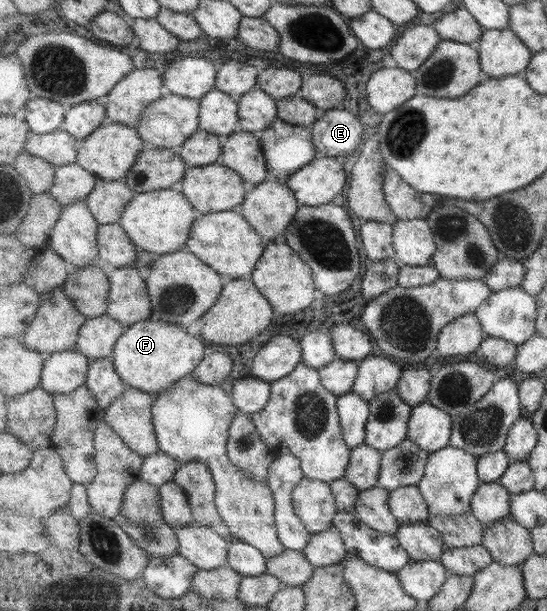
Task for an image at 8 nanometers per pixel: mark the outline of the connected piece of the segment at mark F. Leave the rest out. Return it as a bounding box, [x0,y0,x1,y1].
[113,317,206,394]

